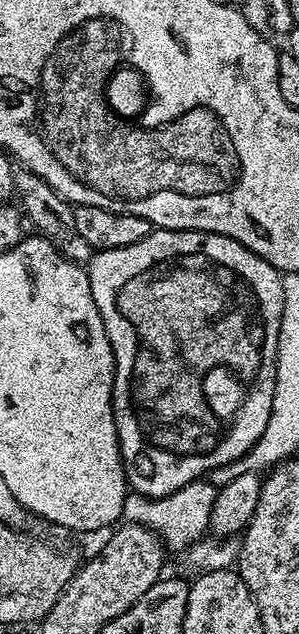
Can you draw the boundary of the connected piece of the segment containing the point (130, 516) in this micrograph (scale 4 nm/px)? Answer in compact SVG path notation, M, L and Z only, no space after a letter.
M201 479L182 486L176 493L166 498L150 499L146 495L132 491L125 499L123 520L126 523L139 523L158 532L163 544L169 550L172 548L180 553L207 534L217 490L213 482Z

